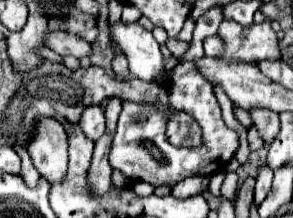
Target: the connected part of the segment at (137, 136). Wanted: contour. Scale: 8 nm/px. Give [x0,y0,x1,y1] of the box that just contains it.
[109,63,239,187]

